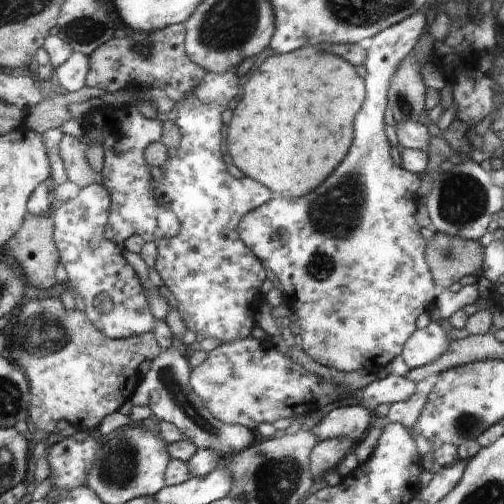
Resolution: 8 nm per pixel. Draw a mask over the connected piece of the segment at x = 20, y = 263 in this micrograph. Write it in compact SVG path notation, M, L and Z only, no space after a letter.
M52 209L41 216L27 213L21 228L18 228L9 243L4 246L6 257L13 258L20 270L26 272L31 286L49 290L56 284L55 269L56 264L60 262L60 250L53 240L53 221L50 212Z

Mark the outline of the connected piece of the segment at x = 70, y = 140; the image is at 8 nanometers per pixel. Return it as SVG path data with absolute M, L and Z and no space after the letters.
M63 134L58 149L67 180L78 185L81 189L90 184L103 184L103 177L92 169L82 148L83 144L80 144L76 138Z

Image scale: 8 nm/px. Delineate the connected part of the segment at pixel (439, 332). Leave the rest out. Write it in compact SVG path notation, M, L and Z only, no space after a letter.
M431 321L429 326L417 329L402 350L402 358L409 369L419 368L436 361L448 349L448 326L442 327Z

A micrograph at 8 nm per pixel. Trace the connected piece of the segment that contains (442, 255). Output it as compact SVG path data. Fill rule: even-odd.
M437 232L434 240L427 241L424 257L436 288L448 289L463 277L483 275L479 241Z

